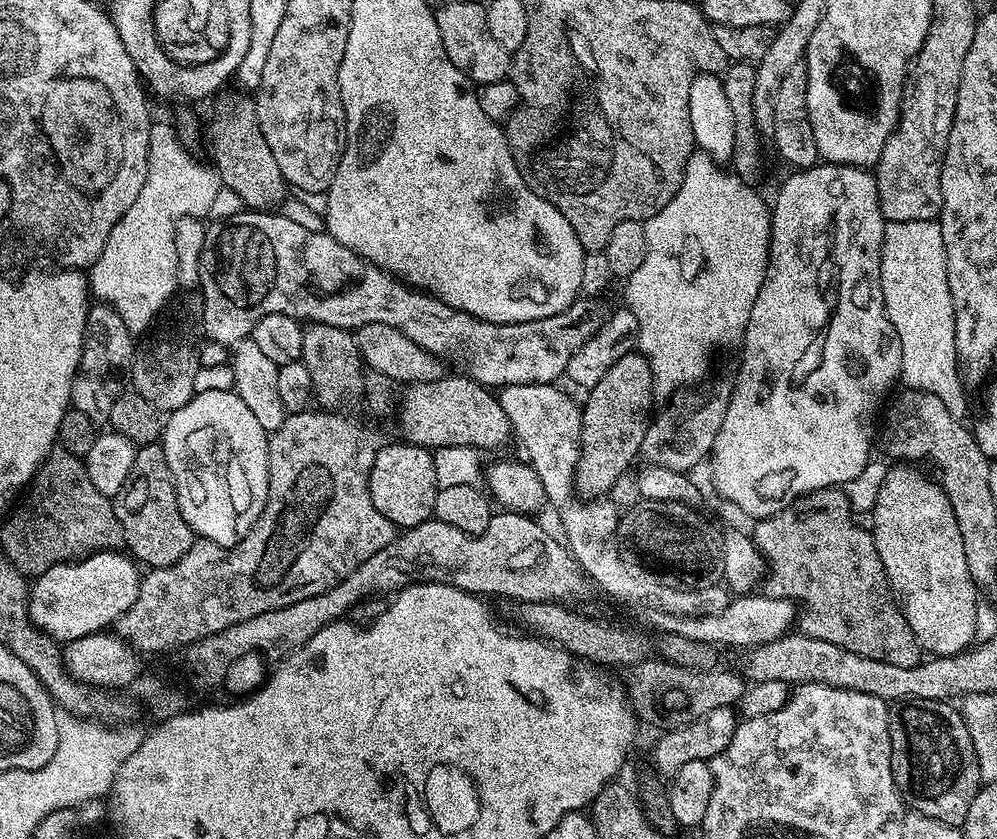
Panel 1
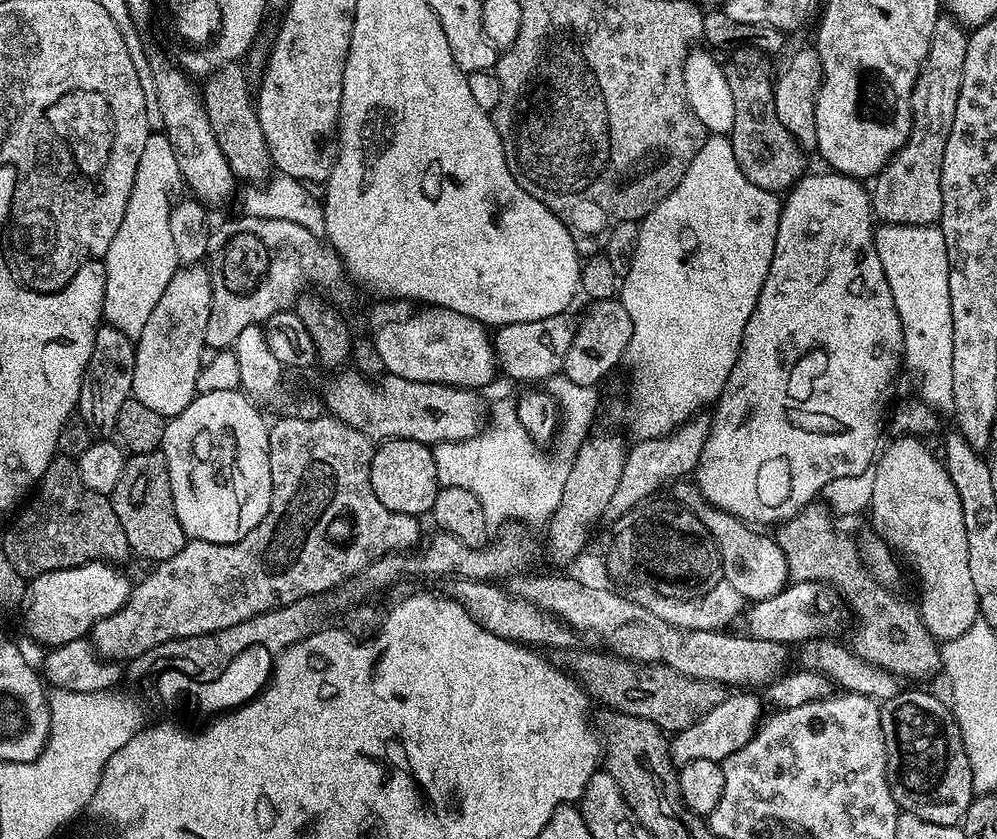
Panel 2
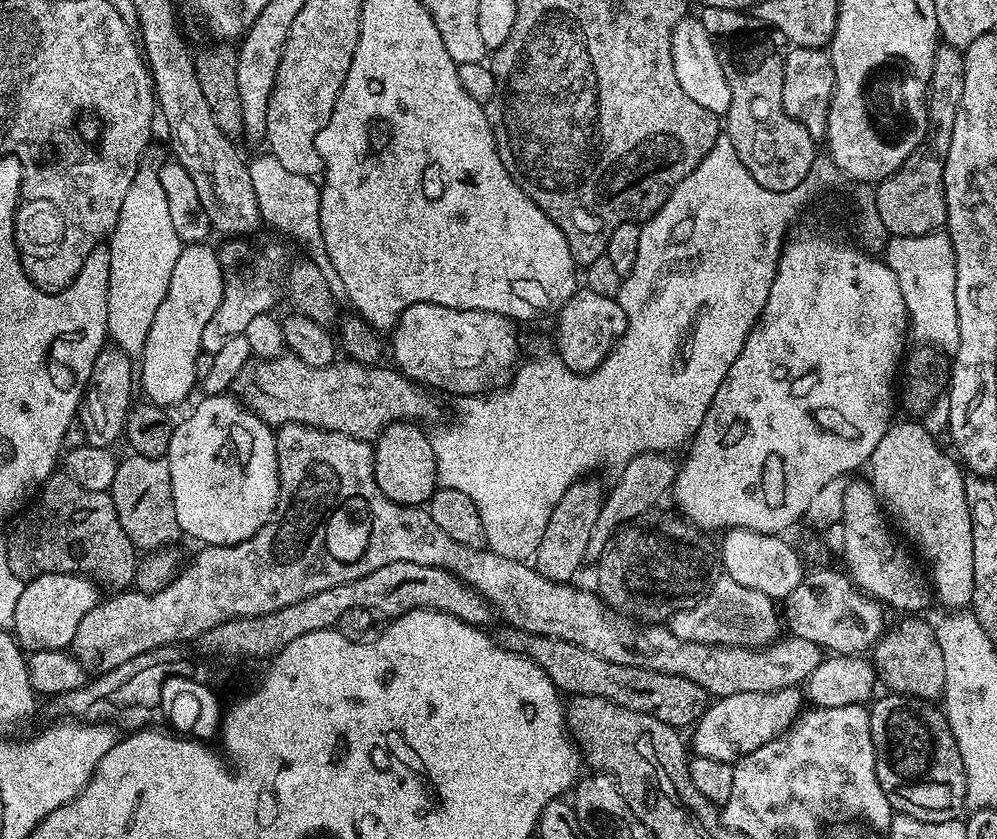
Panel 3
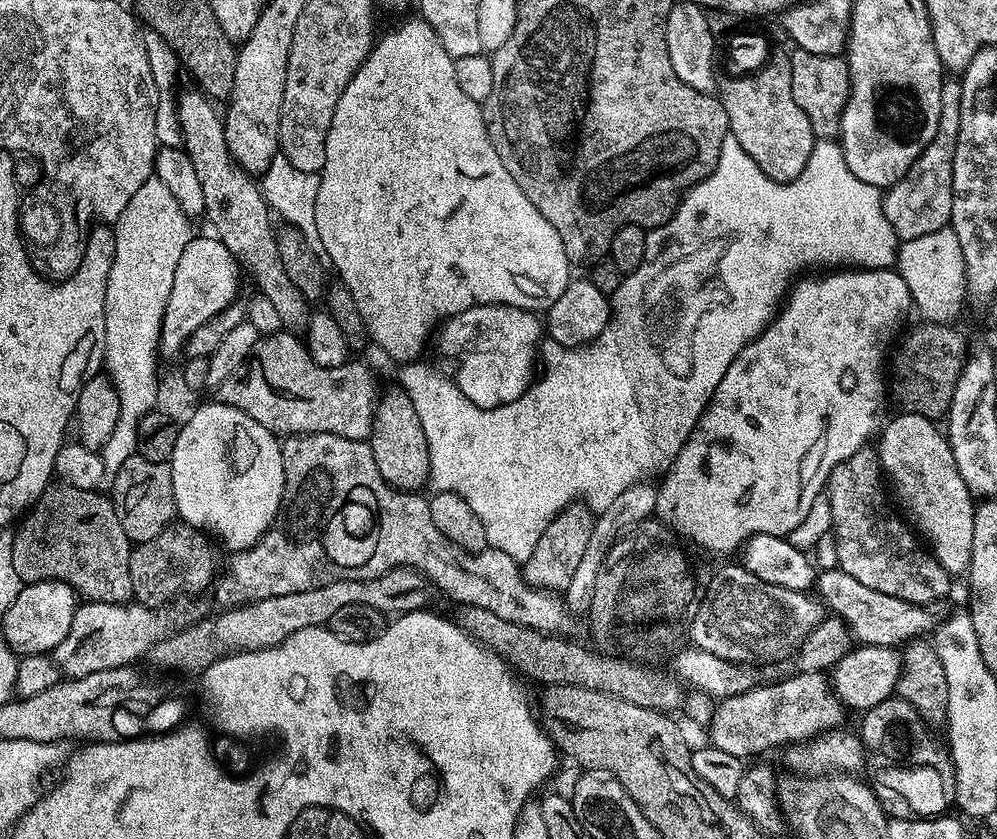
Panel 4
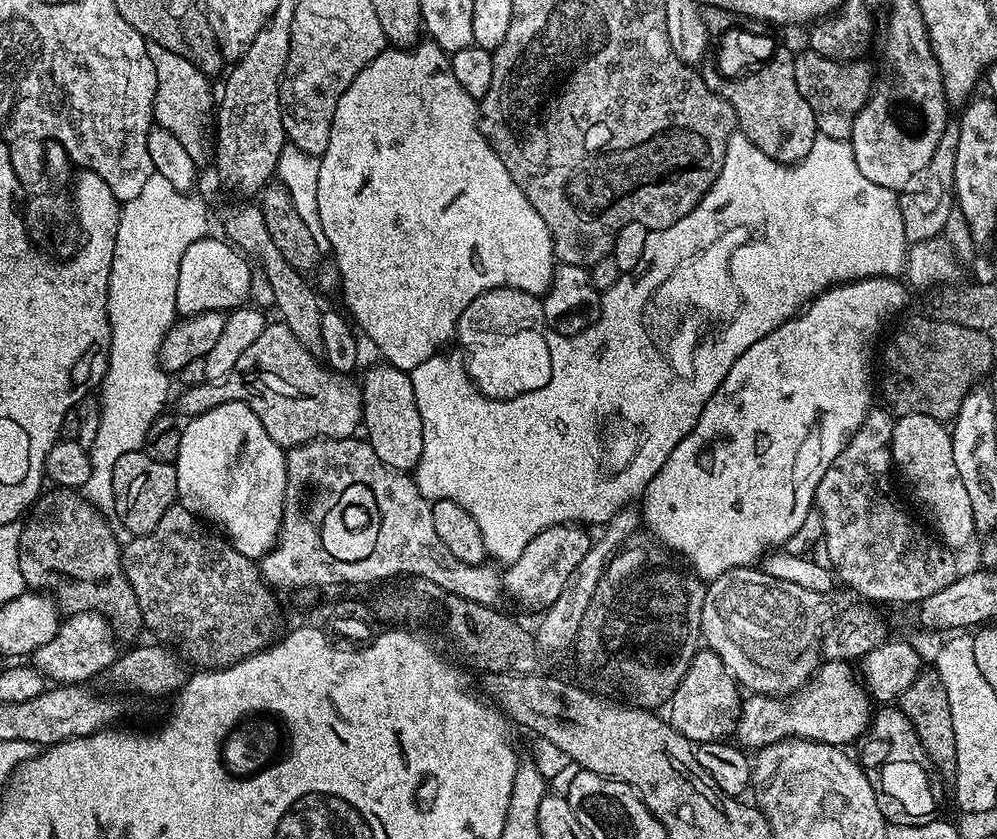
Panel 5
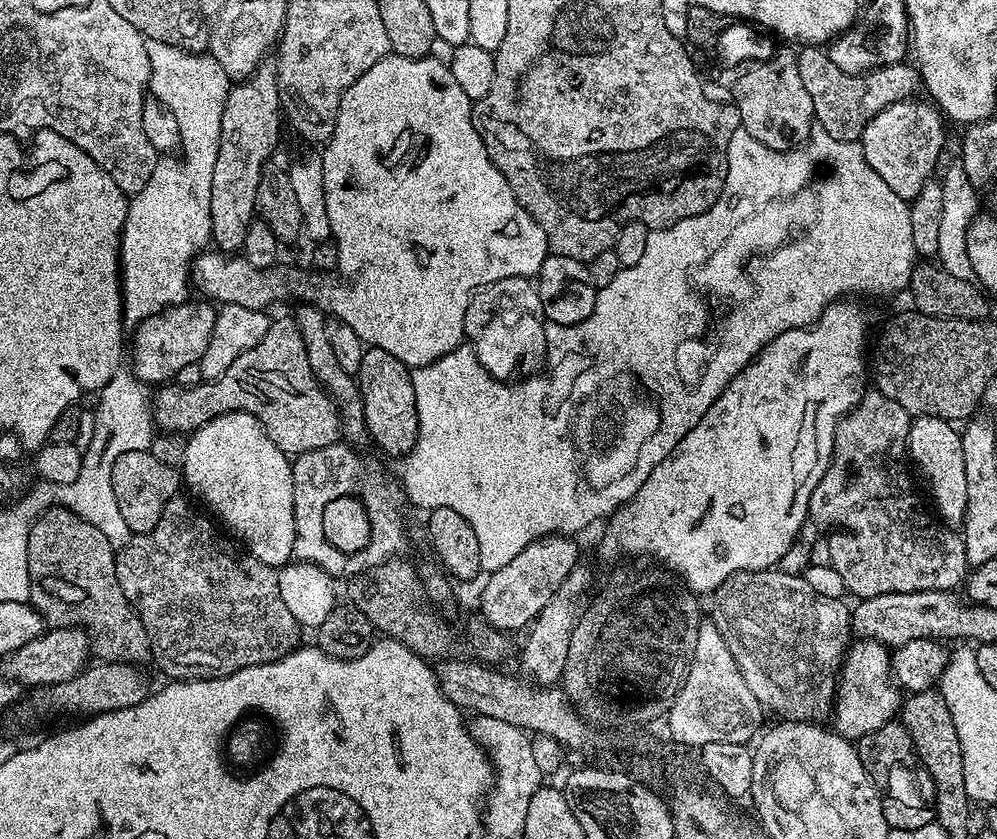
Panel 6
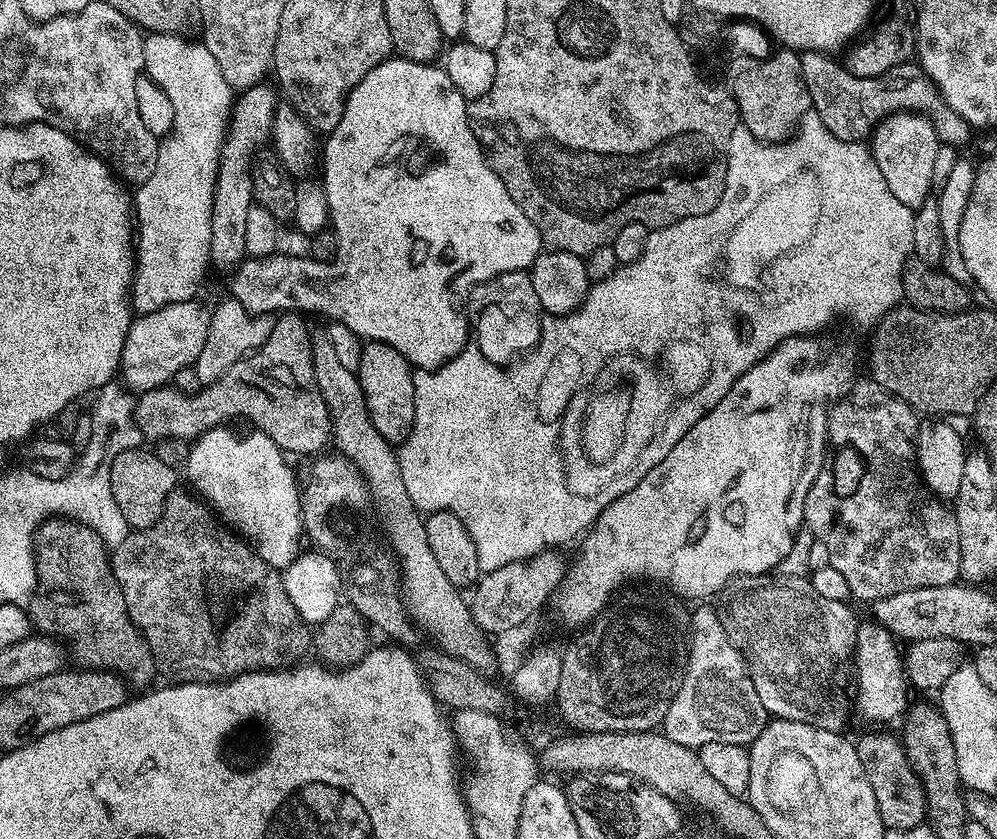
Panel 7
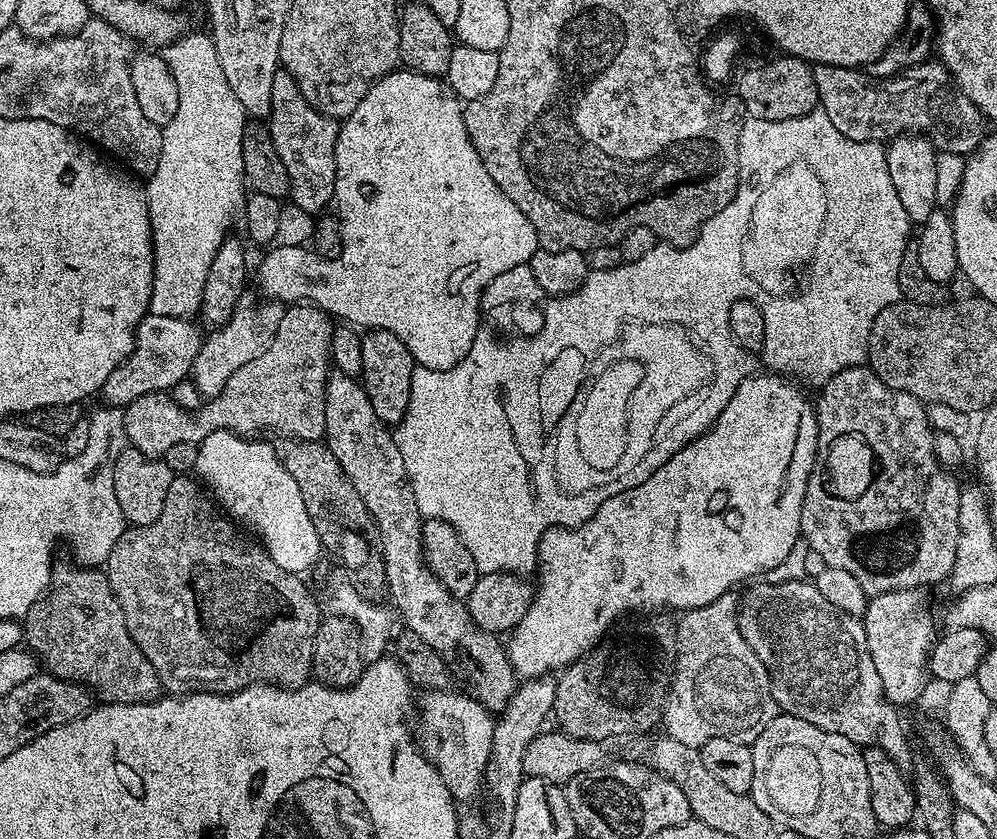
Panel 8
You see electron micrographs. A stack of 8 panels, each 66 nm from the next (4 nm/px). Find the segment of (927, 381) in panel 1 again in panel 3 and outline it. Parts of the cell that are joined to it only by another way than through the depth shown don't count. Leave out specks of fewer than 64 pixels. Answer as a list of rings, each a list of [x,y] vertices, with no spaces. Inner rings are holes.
[[[943,231],[917,236],[892,236],[882,249],[882,259],[898,280],[906,304],[911,339],[933,349],[958,346],[958,310],[954,306],[954,246]]]

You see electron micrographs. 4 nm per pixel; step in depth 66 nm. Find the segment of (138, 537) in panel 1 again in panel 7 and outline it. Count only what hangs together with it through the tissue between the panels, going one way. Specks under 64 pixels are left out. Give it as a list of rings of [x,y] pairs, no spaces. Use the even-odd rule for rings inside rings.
[[[147,447],[127,448],[112,459],[110,466],[110,490],[114,490],[114,502],[118,502],[118,510],[122,510],[122,518],[126,518],[129,529],[139,530],[154,526],[166,506],[166,498],[177,491],[177,469],[166,466],[155,451]]]

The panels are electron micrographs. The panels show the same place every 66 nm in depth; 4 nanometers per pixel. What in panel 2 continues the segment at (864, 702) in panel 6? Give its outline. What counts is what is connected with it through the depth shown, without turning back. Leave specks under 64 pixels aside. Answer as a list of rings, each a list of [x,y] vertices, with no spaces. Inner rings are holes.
[[[740,690],[737,696],[725,695],[724,700],[710,714],[698,718],[690,726],[686,726],[680,732],[675,733],[670,740],[670,751],[672,763],[677,766],[688,764],[692,760],[715,760],[724,761],[727,756],[734,754],[734,750],[740,750],[750,738],[758,725],[761,723],[760,700],[756,696],[751,696],[751,691]]]

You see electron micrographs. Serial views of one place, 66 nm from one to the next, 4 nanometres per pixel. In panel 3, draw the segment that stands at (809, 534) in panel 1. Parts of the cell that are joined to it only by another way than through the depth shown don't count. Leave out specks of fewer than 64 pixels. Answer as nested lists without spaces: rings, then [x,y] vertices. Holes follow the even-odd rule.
[[[904,620],[887,629],[876,641],[870,659],[885,689],[916,700],[936,702],[943,697],[946,686],[945,659],[938,646],[936,629],[924,620]]]

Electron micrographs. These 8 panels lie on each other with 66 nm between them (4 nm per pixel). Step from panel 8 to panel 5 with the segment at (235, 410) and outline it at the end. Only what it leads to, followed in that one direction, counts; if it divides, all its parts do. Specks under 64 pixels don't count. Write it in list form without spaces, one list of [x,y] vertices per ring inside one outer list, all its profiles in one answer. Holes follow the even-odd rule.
[[[283,322],[265,323],[262,334],[248,347],[246,354],[234,362],[234,370],[219,382],[205,382],[185,387],[180,408],[191,418],[214,410],[226,402],[242,402],[258,414],[258,422],[287,450],[311,440],[346,440],[361,431],[364,399],[360,385],[345,373],[333,372],[294,338],[294,330]]]

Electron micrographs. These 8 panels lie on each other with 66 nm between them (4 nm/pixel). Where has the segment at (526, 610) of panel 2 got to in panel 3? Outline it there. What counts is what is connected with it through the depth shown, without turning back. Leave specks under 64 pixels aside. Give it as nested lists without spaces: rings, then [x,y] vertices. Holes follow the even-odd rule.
[[[390,562],[390,566],[382,566],[370,574],[366,574],[357,580],[342,582],[338,586],[330,586],[330,590],[322,590],[310,598],[302,598],[302,602],[294,602],[277,612],[270,612],[265,616],[247,616],[241,620],[227,620],[210,630],[206,630],[198,638],[198,645],[204,652],[225,652],[228,656],[268,656],[275,657],[294,638],[302,638],[302,634],[311,632],[322,632],[331,629],[346,614],[346,610],[355,608],[370,608],[373,613],[380,612],[387,618],[395,618],[404,615],[405,612],[412,612],[416,608],[429,608],[435,612],[445,612],[462,622],[472,624],[475,628],[483,629],[494,617],[492,604],[481,594],[477,588],[471,588],[466,582],[462,582],[454,574],[450,574],[441,568],[434,566],[418,566],[418,562]]]

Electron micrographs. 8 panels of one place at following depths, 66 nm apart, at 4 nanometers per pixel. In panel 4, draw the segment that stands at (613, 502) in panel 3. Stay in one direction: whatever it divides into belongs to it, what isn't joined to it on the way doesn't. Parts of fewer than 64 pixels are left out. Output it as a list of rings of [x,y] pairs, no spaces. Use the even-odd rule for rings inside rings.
[[[648,483],[631,484],[629,488],[622,490],[622,494],[618,494],[618,498],[614,498],[614,503],[606,506],[606,510],[595,517],[594,530],[590,530],[589,545],[586,546],[585,553],[582,554],[581,561],[578,562],[577,569],[570,578],[570,584],[564,591],[564,601],[569,613],[582,616],[588,612],[590,601],[594,596],[594,585],[602,562],[605,560],[605,554],[616,541],[617,535],[629,532],[635,524],[649,519],[655,513],[657,485]]]

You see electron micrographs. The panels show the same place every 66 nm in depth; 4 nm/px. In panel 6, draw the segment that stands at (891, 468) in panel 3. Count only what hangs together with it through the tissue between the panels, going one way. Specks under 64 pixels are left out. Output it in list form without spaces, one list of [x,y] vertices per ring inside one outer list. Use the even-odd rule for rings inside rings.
[[[933,416],[915,417],[908,431],[908,456],[915,471],[917,473],[920,471],[924,475],[924,480],[932,491],[932,500],[937,508],[935,511],[949,525],[963,525],[966,502],[966,462],[962,454],[962,442],[957,425]]]

